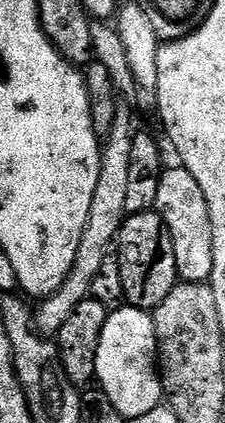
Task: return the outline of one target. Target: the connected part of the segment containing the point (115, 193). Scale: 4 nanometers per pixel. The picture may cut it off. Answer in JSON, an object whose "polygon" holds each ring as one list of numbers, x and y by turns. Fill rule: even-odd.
{"polygon":[[118,135,118,139,114,139,114,143,104,143,102,147,100,181,96,181,96,193,92,193,92,209,88,209,88,225,84,225,84,237,80,237,80,249,76,249,76,261,72,265,64,285,60,285,60,289,56,289,56,293,52,293,47,299,41,300,37,304,38,311,36,307,33,312,35,328,38,334,43,337,57,336,58,331,64,329,64,321,68,321,68,317,72,317,76,305,80,305,80,301,91,298,92,280,96,278,96,272,100,269,100,265,104,265,104,257,111,254,118,237,118,230,122,228,122,223,127,217,125,202,128,190,128,168,131,164,131,148,132,139,122,139,122,135]]}

